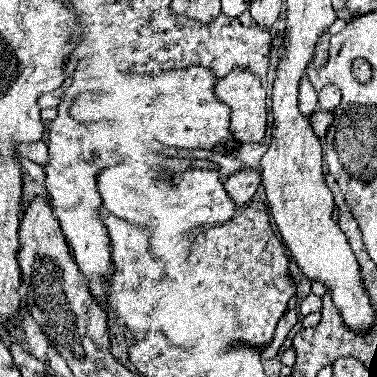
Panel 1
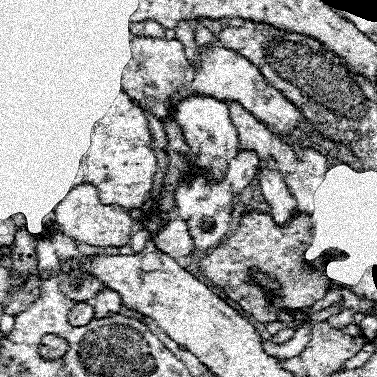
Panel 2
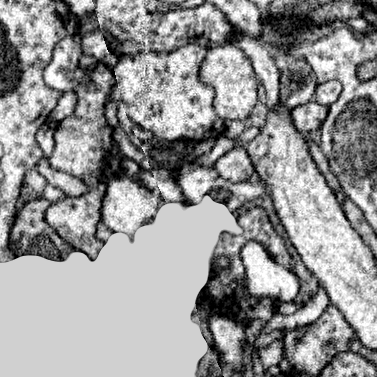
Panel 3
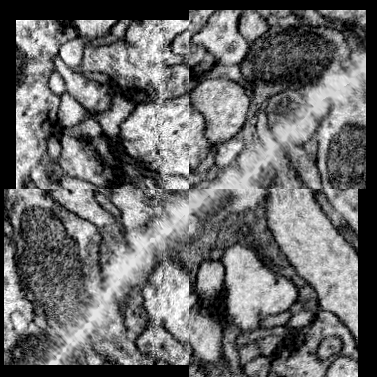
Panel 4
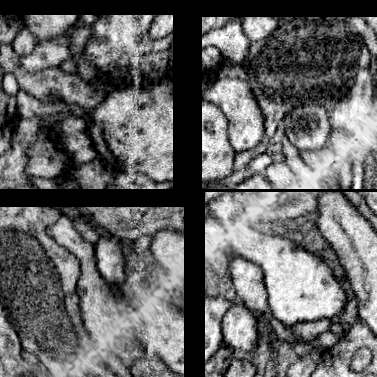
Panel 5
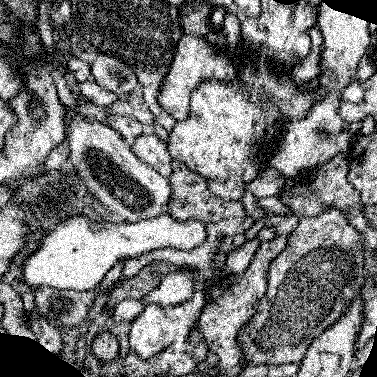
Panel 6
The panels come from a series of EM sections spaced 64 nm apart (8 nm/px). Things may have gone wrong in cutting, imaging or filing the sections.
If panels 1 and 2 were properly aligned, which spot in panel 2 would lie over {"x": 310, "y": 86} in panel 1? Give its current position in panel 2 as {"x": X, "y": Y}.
{"x": 73, "y": 292}

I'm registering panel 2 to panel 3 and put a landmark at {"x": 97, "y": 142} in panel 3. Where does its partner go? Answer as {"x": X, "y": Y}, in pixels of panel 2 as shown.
{"x": 146, "y": 81}

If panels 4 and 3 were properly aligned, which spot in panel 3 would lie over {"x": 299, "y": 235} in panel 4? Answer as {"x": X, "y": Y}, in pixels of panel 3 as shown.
{"x": 309, "y": 224}

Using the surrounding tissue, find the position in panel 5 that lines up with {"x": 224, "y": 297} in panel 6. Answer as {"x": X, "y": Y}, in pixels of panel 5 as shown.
{"x": 111, "y": 307}

